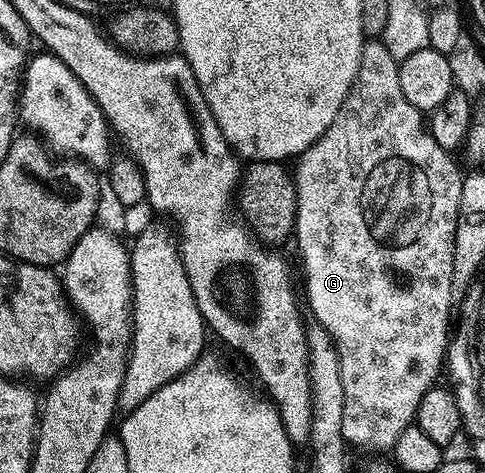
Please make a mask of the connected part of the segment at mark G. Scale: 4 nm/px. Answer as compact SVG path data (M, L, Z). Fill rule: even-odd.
M366 41L362 44L360 65L340 113L328 125L328 129L302 155L297 156L298 172L293 172L294 192L298 194L298 218L294 221L294 230L298 247L302 253L302 263L306 269L306 299L310 302L310 311L314 314L313 322L323 327L334 340L334 348L340 357L340 381L344 381L344 417L342 418L342 436L351 448L386 447L393 448L394 443L415 422L420 397L439 382L438 374L448 359L446 338L450 335L450 308L455 306L452 299L452 265L453 243L456 241L457 210L463 172L458 172L454 164L455 156L445 151L431 137L423 112L410 104L406 96L404 75L400 70L399 60L388 53L380 41Z

